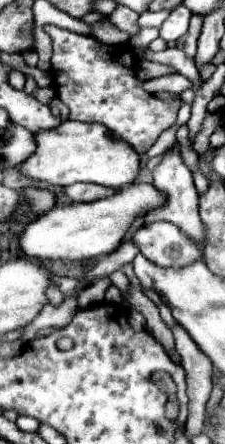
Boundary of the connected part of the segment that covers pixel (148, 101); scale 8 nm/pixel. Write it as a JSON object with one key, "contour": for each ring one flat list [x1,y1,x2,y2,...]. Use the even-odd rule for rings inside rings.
{"contour":[[47,24,45,32,53,40,51,70,57,70,57,72,53,72,53,80,55,80,55,84,59,84,57,96,69,106,69,112,71,112,69,120,99,122,99,124,107,126,111,132,115,132,119,138,129,142,137,150,137,154,145,154,157,142,161,132,175,124,181,100,177,100,173,104,165,104,155,94,149,94,149,92,141,90,141,80,137,78,135,68,133,68,135,66,133,50,123,46,123,52,115,52,113,46,105,46,105,44,101,44,99,40,95,40,91,36,81,36,81,34,69,32,69,30,53,26,53,24]]}

